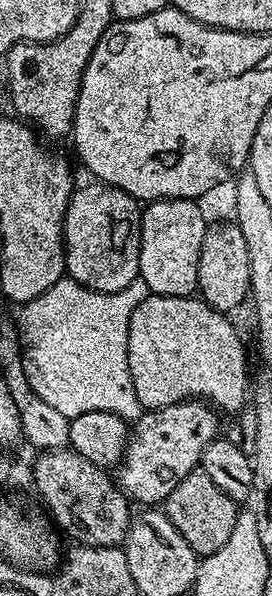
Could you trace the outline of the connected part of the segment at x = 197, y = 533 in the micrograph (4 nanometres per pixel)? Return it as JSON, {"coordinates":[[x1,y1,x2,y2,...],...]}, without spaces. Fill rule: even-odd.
{"coordinates":[[197,469,182,477,178,485,174,485,172,492,163,501,162,510,174,525,174,529,182,533,182,541,190,545,197,557,203,557,218,553,218,549,226,545,236,524,238,505,230,496,222,493,222,489,218,489,218,485,214,485,214,481,210,481,210,477,206,477,204,471]]}

